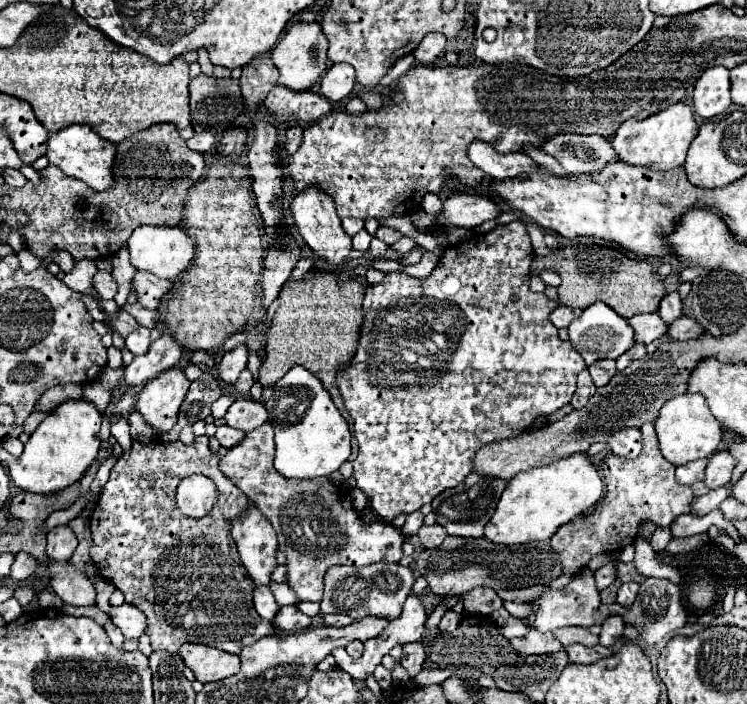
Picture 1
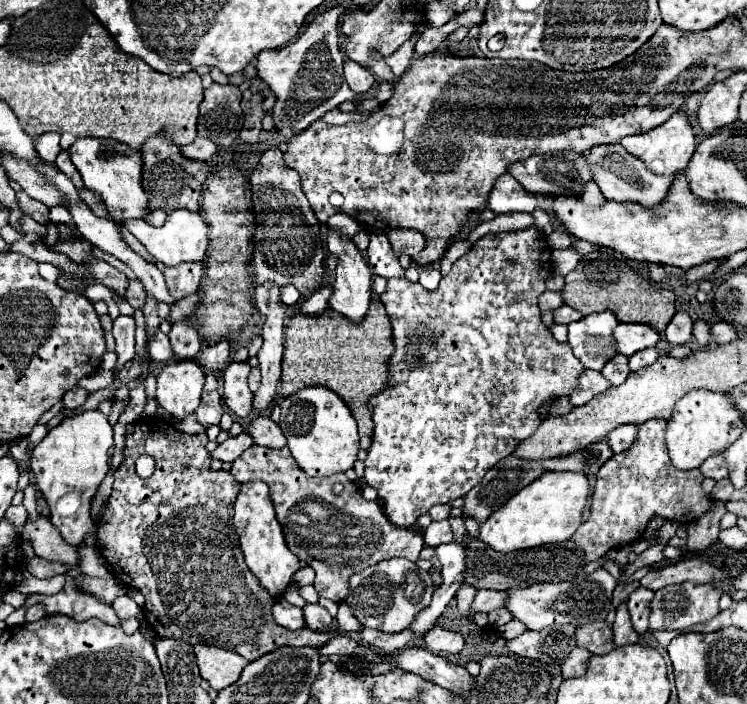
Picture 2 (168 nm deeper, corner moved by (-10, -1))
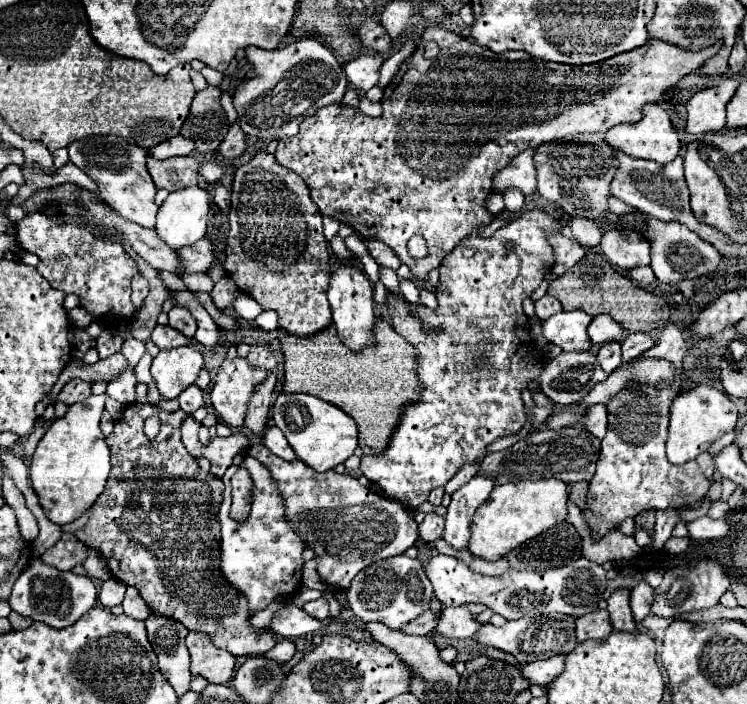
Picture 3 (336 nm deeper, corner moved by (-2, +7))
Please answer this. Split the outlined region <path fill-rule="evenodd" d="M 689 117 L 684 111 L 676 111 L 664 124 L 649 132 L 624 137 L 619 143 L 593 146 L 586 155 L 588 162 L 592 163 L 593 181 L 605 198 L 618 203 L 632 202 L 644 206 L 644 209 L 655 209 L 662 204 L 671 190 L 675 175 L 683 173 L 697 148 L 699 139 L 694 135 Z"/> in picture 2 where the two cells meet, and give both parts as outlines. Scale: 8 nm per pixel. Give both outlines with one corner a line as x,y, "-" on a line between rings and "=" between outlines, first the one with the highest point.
676,111
664,124
644,134
630,135
620,140
624,149
642,160
648,170
659,175
677,175
683,173
697,148
698,138
693,132
689,115
684,111
=
620,143
593,146
586,155
592,163
593,181
605,198
613,202
632,202
644,209
655,209
664,202
675,181
675,175
659,175
648,170
642,160
629,154

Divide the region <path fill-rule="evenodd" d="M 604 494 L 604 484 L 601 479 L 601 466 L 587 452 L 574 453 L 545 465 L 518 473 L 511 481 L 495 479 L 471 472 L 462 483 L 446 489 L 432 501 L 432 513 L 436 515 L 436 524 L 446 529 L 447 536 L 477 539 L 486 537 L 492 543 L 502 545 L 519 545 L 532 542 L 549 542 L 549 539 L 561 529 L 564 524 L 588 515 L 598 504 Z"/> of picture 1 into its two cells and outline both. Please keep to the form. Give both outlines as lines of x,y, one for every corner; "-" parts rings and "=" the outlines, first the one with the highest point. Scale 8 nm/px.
587,452
574,453
554,464
518,473
507,481
495,513
486,524
484,537
502,545
549,542
564,524
588,515
603,494
601,466
594,463
=
471,472
462,483
446,489
432,501
432,513
436,515
436,524
446,529
447,536
477,539
484,537
484,529
495,513
498,500
507,481
479,475

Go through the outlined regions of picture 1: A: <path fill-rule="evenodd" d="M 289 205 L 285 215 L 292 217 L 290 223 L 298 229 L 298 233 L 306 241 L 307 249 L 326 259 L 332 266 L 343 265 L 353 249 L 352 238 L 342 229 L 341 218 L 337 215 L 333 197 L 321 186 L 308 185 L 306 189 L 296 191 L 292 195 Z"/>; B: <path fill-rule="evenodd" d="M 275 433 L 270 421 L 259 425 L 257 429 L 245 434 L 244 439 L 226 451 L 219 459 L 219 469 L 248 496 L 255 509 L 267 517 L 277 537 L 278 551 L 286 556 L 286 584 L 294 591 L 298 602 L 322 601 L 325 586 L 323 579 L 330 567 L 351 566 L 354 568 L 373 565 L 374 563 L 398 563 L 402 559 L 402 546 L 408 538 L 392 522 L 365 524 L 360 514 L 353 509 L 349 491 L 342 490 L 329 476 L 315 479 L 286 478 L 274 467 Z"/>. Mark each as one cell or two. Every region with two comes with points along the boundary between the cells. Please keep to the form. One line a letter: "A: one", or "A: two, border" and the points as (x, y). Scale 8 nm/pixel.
A: one
B: one

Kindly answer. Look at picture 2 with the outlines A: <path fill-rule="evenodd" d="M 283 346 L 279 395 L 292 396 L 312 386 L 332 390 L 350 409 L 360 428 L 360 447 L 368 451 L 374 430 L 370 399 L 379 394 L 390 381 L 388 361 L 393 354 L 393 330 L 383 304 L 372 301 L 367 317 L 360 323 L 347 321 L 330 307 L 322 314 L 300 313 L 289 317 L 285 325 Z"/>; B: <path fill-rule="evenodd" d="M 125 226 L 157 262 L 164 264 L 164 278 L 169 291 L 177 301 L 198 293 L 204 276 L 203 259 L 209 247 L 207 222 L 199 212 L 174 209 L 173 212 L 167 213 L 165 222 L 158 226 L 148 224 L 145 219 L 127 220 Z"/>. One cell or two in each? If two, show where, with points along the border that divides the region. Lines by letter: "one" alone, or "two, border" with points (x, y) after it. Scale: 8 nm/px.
A: one
B: two, border (202, 263), (200, 261), (182, 261), (176, 265), (166, 267)

